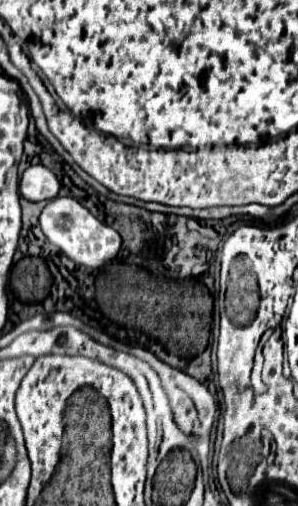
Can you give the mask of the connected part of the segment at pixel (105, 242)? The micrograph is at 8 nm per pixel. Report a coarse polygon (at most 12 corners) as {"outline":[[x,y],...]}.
{"outline":[[70,197],[40,227],[76,265],[96,271],[120,253],[118,231]]}

